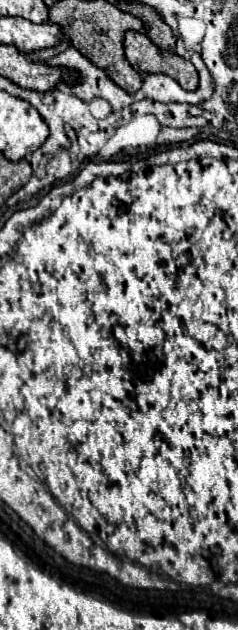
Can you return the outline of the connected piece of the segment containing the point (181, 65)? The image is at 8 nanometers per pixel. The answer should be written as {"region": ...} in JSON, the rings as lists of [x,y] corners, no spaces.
{"region":[[[142,32],[124,34],[124,52],[126,60],[136,72],[162,72],[170,78],[176,78],[184,90],[196,90],[198,86],[198,72],[192,62],[176,56],[170,50],[160,50]]]}

